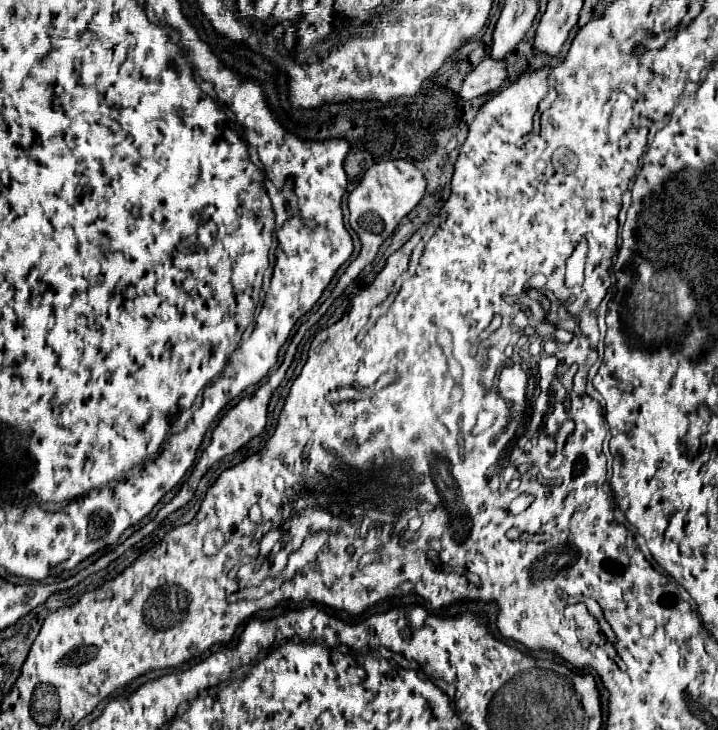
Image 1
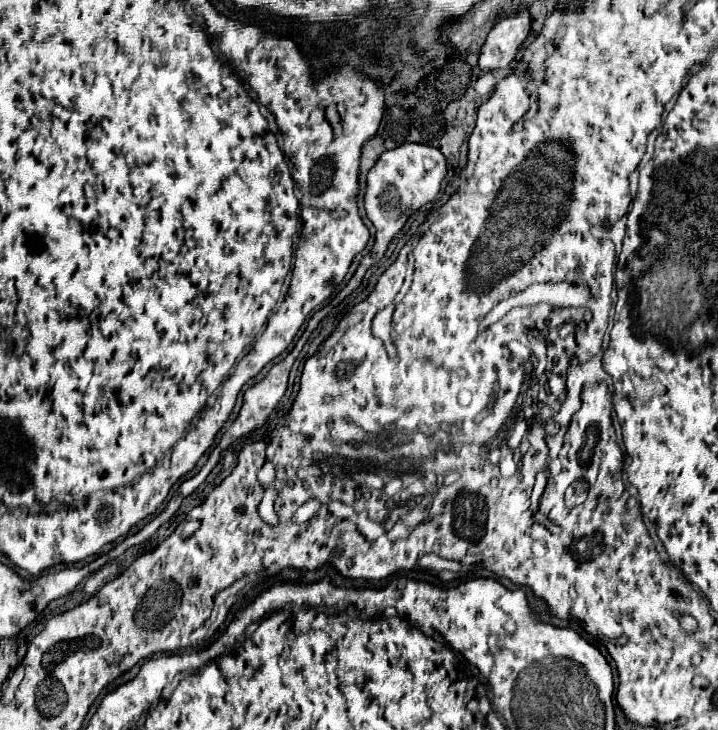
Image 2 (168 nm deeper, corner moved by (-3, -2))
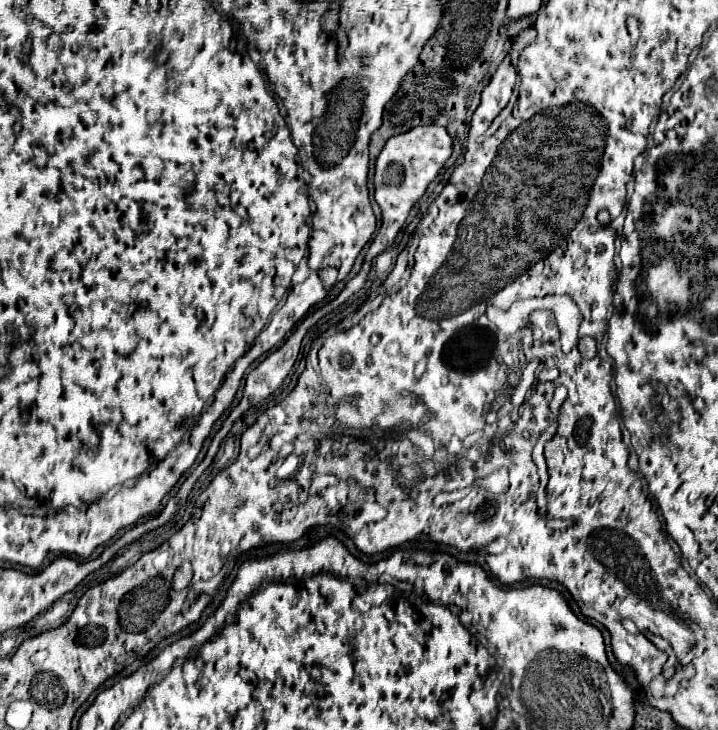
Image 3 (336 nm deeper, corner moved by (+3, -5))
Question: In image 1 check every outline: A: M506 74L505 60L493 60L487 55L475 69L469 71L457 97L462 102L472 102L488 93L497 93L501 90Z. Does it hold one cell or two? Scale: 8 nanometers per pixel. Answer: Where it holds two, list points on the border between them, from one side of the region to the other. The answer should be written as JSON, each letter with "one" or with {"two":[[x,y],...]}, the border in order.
{"A":"one"}

